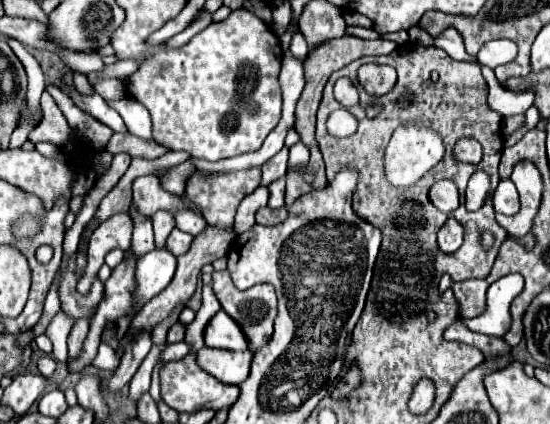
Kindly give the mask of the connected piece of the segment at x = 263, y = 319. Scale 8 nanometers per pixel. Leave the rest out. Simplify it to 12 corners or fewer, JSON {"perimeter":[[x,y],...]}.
{"perimeter":[[213,272],[221,308],[243,330],[249,352],[271,340],[277,296],[271,284],[237,290]]}

